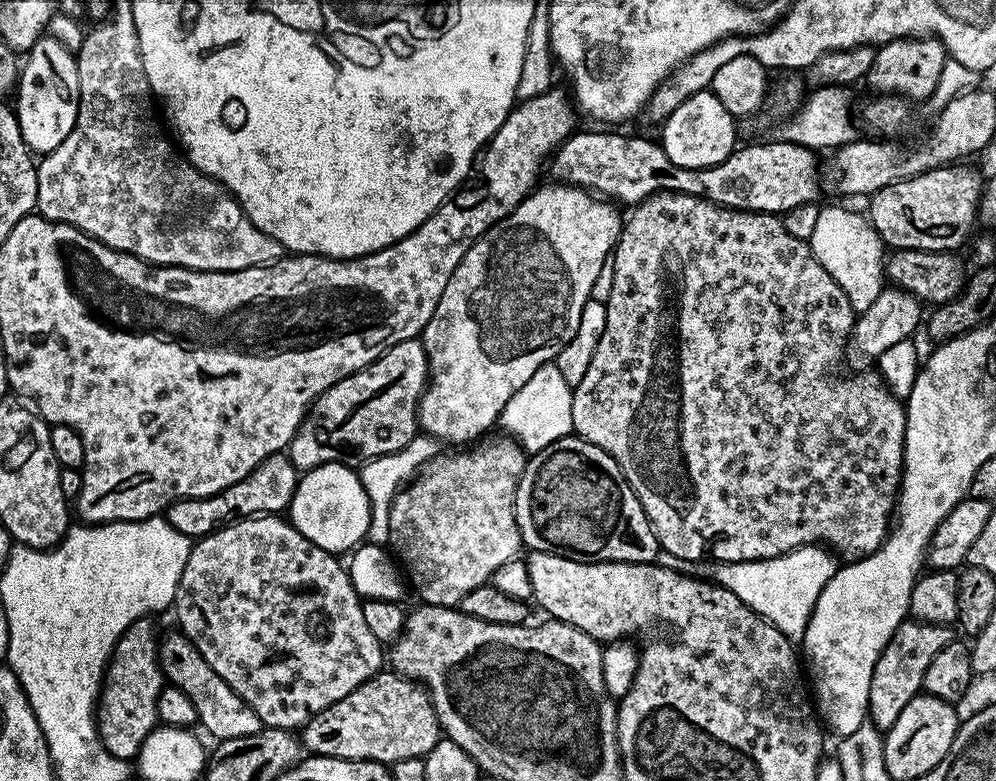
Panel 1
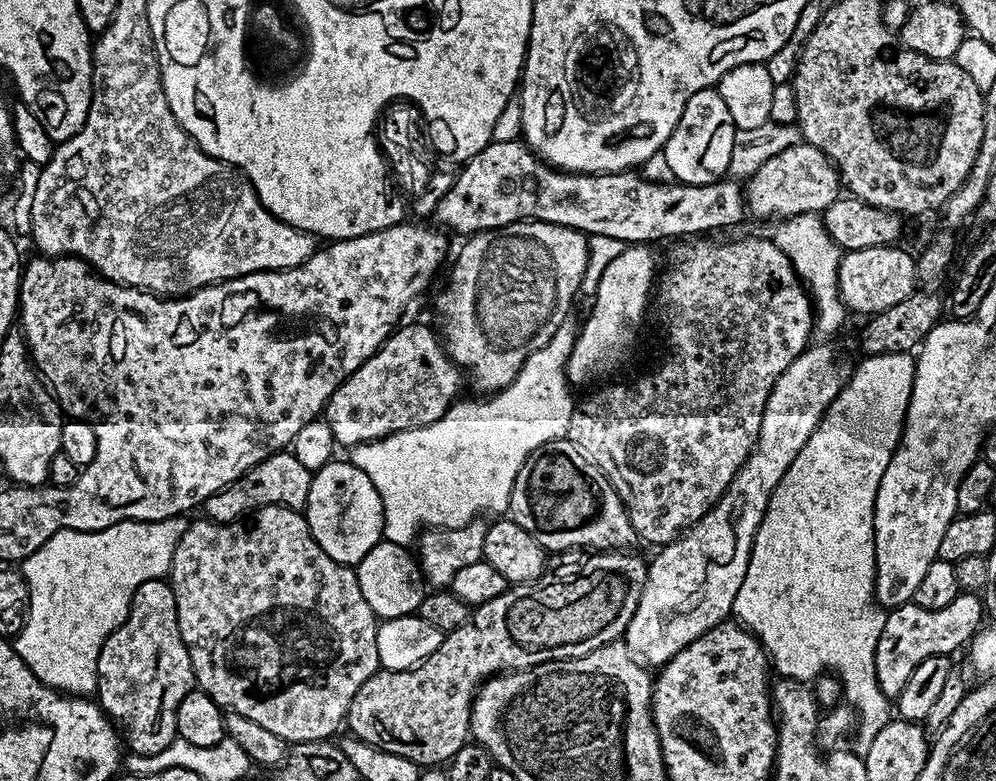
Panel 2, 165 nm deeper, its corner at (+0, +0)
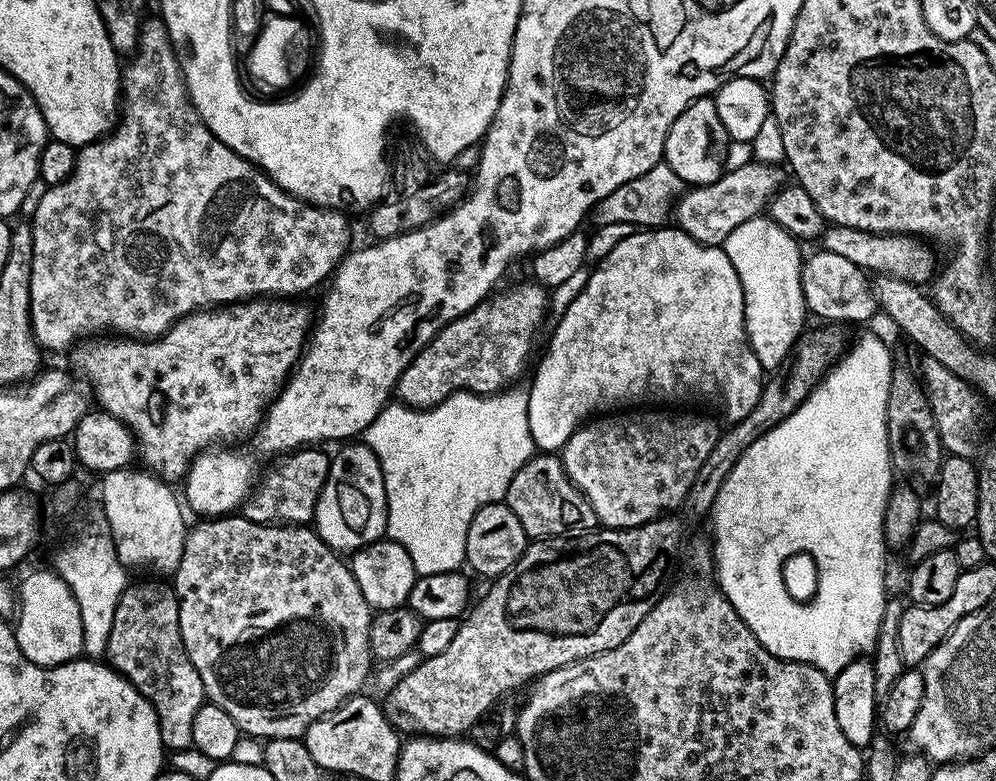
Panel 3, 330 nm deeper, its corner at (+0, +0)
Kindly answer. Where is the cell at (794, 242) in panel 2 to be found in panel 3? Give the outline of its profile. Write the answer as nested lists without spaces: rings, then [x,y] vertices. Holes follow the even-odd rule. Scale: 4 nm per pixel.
[[[761,214],[730,230],[722,245],[726,258],[734,262],[744,291],[744,329],[748,345],[766,370],[775,370],[787,359],[805,331],[804,295],[800,281],[801,245],[795,236]]]

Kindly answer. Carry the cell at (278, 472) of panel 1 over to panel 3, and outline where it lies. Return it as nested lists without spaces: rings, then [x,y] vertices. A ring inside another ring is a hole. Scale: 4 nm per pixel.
[[[305,446],[281,455],[268,473],[259,477],[254,491],[242,505],[242,515],[255,524],[299,524],[308,526],[316,519],[316,507],[327,480],[329,453],[319,447]]]

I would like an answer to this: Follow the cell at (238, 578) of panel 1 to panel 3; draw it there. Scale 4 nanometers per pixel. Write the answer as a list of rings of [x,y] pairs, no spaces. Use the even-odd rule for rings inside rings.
[[[242,514],[204,518],[196,523],[200,524],[193,523],[187,529],[181,564],[177,566],[174,575],[174,587],[182,642],[190,662],[194,662],[194,670],[198,670],[198,678],[202,678],[205,697],[211,703],[222,706],[222,710],[226,710],[226,714],[234,718],[241,733],[249,737],[263,738],[265,741],[274,738],[301,739],[306,729],[318,718],[328,716],[337,706],[357,695],[367,680],[369,683],[370,673],[374,668],[370,650],[370,626],[374,609],[363,597],[351,567],[345,561],[343,564],[340,561],[343,559],[311,527],[279,522],[255,524]]]

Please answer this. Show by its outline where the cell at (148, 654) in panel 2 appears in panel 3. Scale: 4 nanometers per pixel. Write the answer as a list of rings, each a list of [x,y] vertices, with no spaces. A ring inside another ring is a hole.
[[[148,578],[144,581],[146,581],[145,584],[129,583],[121,594],[117,608],[114,610],[114,622],[110,629],[106,660],[154,706],[158,714],[165,749],[191,749],[196,715],[200,707],[206,703],[202,678],[198,678],[198,670],[194,670],[194,662],[190,662],[184,649],[178,622],[175,587],[171,583],[159,584],[161,581],[156,578]]]

